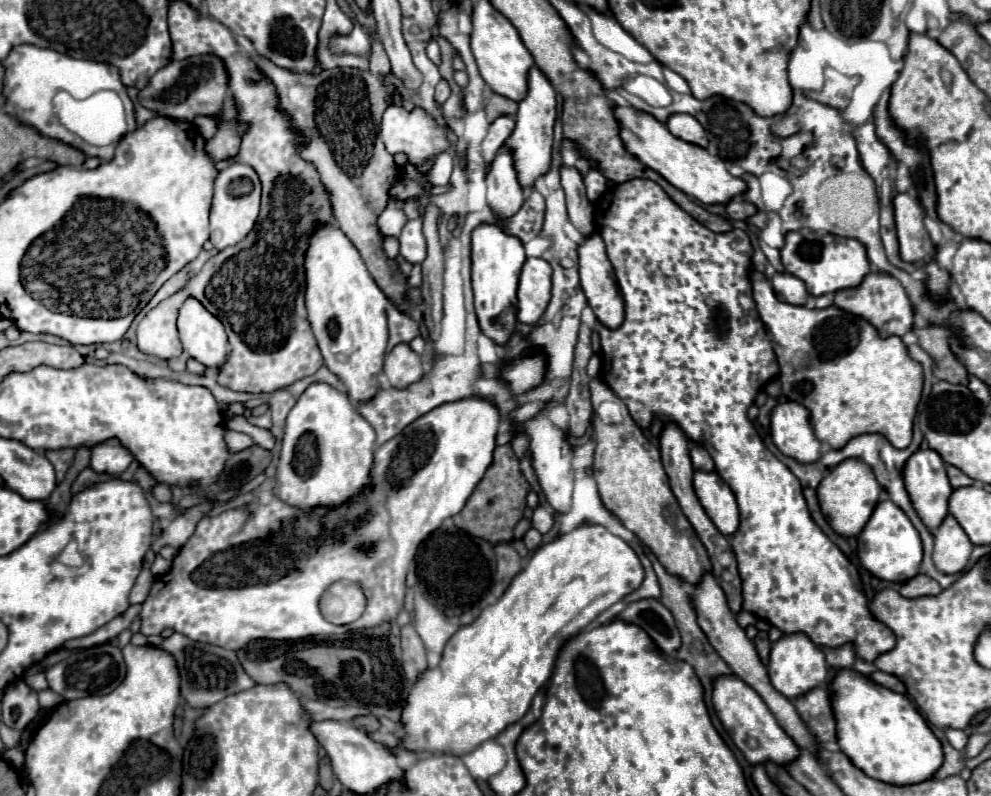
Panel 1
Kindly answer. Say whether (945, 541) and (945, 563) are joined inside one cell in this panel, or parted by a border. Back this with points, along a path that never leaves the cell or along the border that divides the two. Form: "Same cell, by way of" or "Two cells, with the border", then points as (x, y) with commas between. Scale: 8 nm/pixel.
Same cell, by way of (948, 551)

